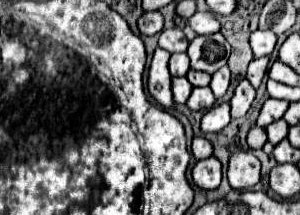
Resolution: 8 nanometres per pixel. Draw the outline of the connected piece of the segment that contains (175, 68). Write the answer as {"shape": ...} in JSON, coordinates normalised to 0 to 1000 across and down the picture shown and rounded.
{"shape":[[[570,251],[570,279],[563,279],[570,353],[617,353],[623,326],[630,326],[623,251]]]}

